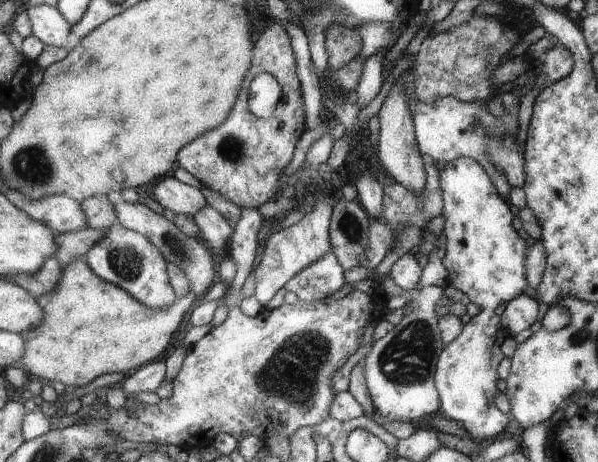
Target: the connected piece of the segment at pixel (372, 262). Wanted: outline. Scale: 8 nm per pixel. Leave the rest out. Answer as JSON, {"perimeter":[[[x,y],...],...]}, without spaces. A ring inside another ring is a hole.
{"perimeter":[[[375,221],[369,225],[367,233],[369,233],[369,247],[365,251],[366,259],[359,263],[359,267],[373,269],[381,264],[383,258],[394,248],[395,236],[389,225]]]}

